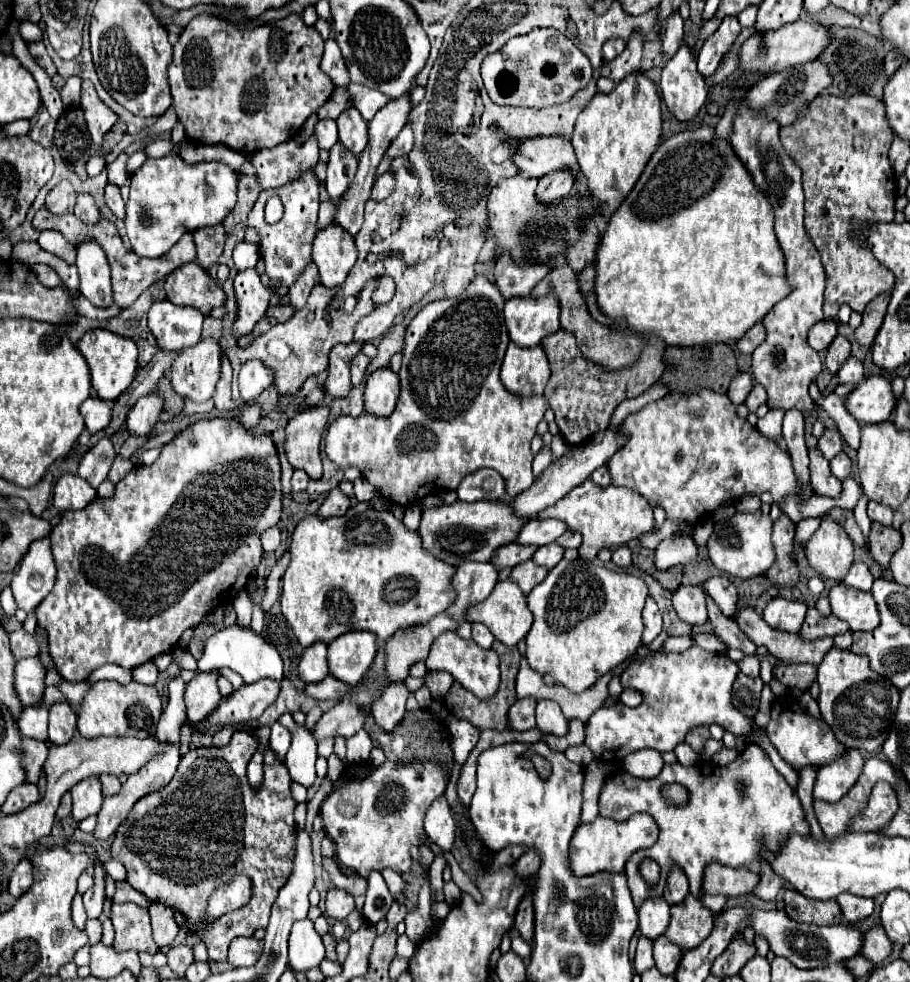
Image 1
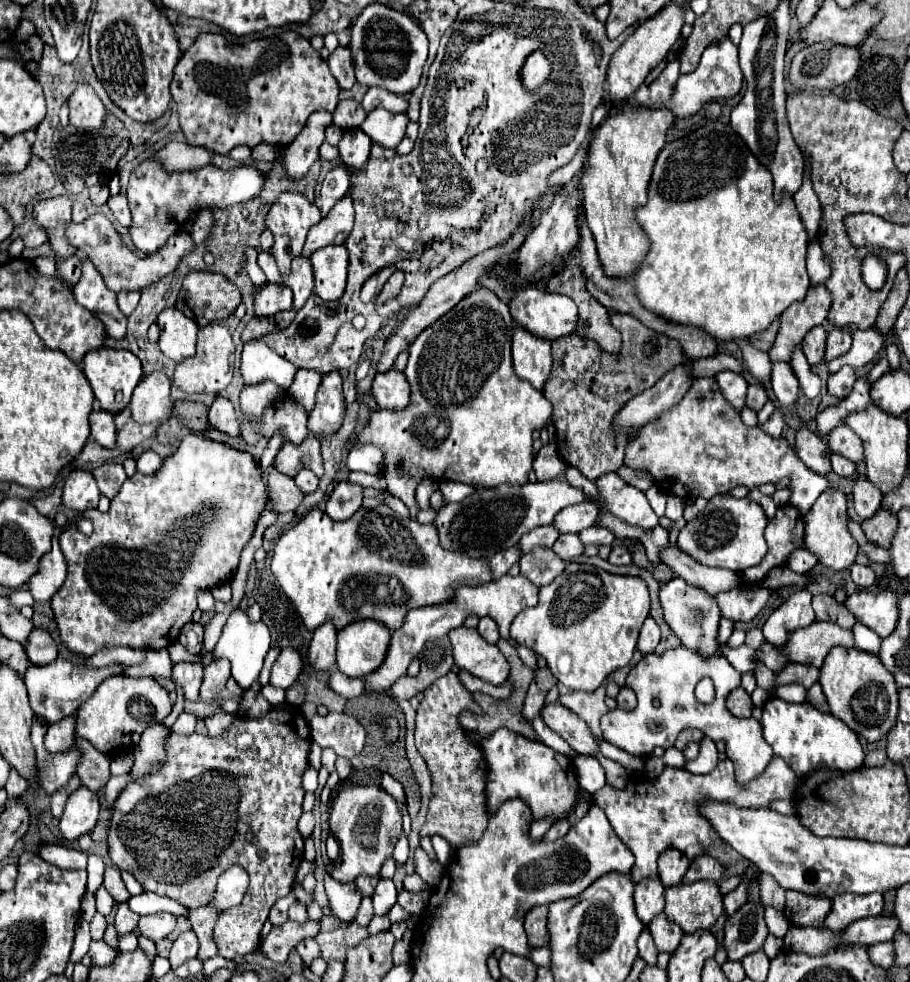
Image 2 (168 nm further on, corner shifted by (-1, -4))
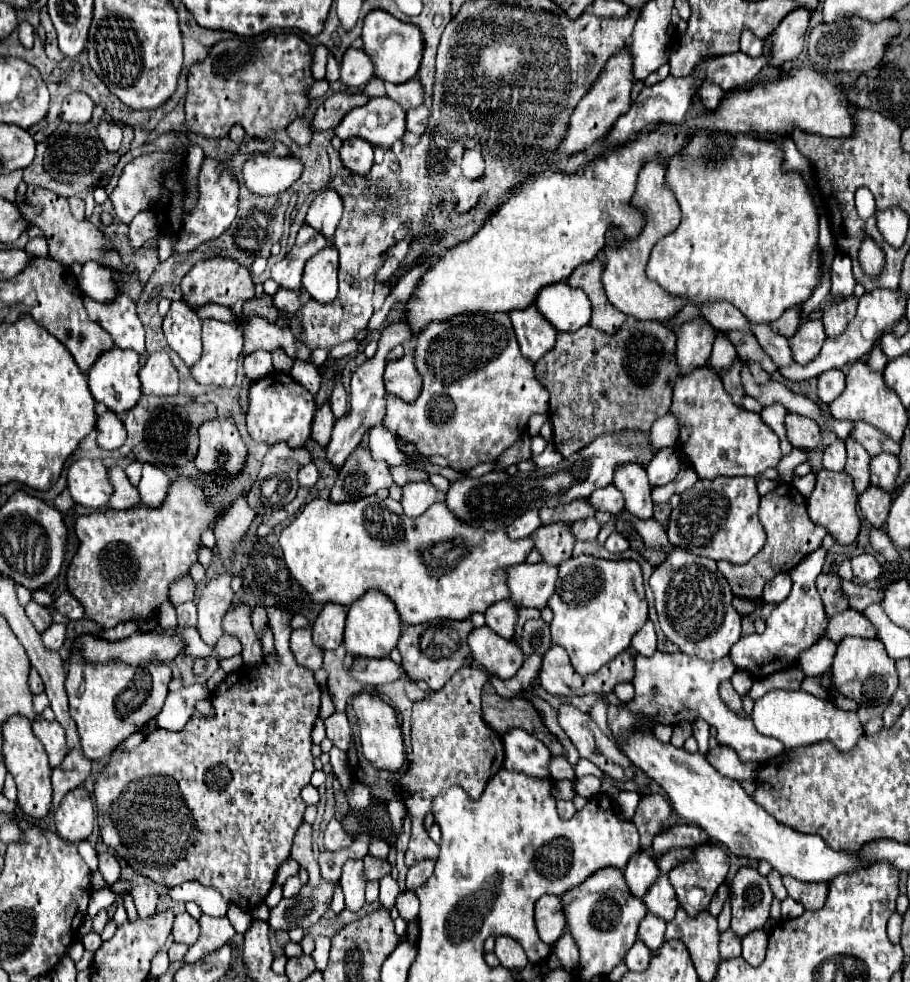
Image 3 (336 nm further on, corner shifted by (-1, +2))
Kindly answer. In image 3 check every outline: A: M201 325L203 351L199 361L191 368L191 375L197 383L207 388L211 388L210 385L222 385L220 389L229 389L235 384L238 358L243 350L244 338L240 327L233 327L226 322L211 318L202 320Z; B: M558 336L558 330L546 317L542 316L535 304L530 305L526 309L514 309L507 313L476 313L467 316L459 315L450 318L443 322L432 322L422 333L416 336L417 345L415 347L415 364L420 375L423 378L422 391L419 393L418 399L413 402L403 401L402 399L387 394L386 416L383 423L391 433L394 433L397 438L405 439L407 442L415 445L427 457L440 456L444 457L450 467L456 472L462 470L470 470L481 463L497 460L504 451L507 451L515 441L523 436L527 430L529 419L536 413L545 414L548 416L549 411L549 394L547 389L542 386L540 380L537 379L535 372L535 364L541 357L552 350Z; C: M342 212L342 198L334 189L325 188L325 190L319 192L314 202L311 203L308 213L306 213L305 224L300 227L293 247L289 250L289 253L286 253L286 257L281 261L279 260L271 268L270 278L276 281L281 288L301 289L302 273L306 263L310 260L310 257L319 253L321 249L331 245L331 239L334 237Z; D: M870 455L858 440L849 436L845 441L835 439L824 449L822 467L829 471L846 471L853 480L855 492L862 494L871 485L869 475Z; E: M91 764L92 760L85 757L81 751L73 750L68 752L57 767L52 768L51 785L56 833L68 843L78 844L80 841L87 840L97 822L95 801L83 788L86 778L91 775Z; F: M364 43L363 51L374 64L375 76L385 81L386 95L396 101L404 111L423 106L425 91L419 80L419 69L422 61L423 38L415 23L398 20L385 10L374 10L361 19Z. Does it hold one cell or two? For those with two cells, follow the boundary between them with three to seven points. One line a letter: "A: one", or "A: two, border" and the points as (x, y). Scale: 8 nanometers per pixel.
A: one
B: two, border (509, 314), (519, 351), (534, 364)
C: two, border (305, 224), (315, 228), (330, 242)
D: two, border (845, 441), (846, 455), (845, 469)
E: two, border (82, 786), (78, 785), (70, 790), (54, 809)
F: two, border (418, 74), (416, 73), (404, 82), (385, 82)

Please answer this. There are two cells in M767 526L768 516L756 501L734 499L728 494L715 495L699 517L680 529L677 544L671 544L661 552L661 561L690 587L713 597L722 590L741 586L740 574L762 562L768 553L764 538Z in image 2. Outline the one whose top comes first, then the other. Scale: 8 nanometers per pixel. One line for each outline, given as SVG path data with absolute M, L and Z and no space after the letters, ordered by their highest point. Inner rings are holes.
M728 494L715 495L709 499L699 517L680 529L677 548L707 567L724 568L740 575L762 562L768 553L764 538L767 526L768 516L756 501L749 498L734 499Z
M671 544L661 552L663 564L671 567L675 576L682 577L690 587L703 591L709 597L716 596L722 590L741 586L740 575L724 568L707 567L698 563L690 555Z

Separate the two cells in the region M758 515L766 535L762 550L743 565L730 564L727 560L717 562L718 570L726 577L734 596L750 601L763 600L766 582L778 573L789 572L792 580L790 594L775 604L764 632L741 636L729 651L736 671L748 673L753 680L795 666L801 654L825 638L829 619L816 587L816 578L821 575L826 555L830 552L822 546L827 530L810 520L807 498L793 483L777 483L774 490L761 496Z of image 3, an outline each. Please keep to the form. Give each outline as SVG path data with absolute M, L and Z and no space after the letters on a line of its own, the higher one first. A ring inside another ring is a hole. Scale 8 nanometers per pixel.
M777 483L774 490L761 496L759 520L765 529L766 542L762 550L743 565L730 564L730 561L717 562L718 570L726 577L734 596L750 601L763 600L763 589L778 573L790 572L806 555L814 553L822 546L827 530L813 523L808 516L807 498L798 492L793 483Z
M820 546L791 569L789 572L792 580L790 594L784 601L775 604L766 621L764 632L741 636L738 642L732 645L729 657L736 671L748 673L753 680L770 676L771 673L795 666L801 654L825 638L829 615L818 594L816 578L821 575L829 552L824 546Z

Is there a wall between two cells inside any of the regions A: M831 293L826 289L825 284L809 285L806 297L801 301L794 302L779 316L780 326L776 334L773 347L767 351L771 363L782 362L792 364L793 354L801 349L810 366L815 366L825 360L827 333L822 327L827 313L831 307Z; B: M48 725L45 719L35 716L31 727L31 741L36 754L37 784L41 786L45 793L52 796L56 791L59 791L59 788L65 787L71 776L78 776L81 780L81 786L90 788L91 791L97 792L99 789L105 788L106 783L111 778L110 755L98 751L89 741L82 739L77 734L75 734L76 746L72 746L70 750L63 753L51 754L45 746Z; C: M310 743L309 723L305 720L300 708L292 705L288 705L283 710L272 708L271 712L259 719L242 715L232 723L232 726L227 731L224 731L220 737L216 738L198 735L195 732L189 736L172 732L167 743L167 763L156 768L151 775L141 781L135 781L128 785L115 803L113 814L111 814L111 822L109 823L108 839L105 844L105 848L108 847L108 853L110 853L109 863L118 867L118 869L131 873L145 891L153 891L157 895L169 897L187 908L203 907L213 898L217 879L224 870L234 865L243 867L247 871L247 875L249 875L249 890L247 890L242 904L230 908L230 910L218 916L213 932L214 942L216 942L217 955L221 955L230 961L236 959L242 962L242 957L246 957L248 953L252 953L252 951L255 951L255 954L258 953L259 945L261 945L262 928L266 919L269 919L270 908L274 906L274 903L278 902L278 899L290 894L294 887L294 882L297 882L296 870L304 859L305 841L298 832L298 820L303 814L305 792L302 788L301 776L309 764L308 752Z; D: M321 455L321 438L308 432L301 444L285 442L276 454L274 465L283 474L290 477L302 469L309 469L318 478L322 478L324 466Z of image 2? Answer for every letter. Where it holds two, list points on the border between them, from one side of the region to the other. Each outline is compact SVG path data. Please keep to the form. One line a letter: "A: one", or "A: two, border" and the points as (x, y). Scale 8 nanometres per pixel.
A: two, border (821, 325), (814, 326), (804, 336), (800, 348)
B: two, border (75, 746), (82, 752), (77, 765), (77, 775)
C: one
D: one

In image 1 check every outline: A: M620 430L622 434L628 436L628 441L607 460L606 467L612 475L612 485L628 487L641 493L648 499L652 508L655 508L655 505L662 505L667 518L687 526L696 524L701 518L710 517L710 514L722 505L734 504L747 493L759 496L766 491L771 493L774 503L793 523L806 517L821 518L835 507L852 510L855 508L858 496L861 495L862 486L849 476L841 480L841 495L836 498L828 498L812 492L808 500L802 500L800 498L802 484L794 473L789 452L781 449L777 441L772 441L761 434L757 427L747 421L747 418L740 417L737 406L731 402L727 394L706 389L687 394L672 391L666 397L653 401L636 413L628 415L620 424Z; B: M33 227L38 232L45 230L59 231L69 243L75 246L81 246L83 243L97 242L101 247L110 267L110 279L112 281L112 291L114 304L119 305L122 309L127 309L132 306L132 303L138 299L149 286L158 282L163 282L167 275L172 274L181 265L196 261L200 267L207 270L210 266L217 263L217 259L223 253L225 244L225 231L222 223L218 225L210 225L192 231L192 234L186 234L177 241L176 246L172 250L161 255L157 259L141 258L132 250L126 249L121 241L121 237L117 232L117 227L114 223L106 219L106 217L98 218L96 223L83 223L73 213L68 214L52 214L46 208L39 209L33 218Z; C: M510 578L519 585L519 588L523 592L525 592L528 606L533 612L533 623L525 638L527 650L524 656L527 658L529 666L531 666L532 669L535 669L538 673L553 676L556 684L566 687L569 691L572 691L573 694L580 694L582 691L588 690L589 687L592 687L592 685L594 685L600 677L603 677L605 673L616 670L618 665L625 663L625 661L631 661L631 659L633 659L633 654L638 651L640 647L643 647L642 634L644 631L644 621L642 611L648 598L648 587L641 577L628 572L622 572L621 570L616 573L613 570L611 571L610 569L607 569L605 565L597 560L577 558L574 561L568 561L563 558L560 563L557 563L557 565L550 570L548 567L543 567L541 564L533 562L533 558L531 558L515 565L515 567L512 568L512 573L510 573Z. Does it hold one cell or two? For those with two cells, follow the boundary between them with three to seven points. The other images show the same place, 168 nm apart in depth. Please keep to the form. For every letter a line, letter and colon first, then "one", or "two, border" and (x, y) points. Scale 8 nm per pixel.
A: one
B: two, border (192, 233), (195, 247), (196, 260)
C: two, border (549, 569), (543, 580), (526, 594)

